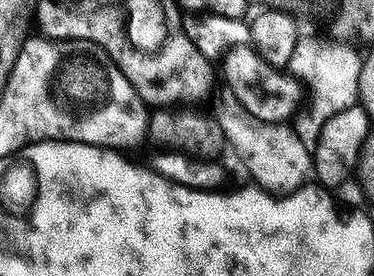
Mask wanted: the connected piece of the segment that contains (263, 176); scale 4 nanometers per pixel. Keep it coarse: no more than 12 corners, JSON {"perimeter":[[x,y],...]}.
{"perimeter":[[224,93],[228,147],[256,187],[294,194],[312,177],[308,143]]}

